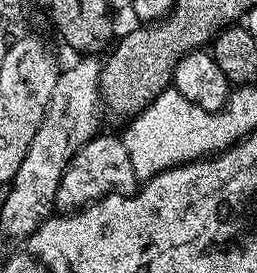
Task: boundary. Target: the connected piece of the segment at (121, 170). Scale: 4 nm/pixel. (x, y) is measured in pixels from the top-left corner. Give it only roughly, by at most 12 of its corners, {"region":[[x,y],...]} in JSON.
{"region":[[100,132],[69,161],[55,203],[71,212],[138,179],[117,135]]}

